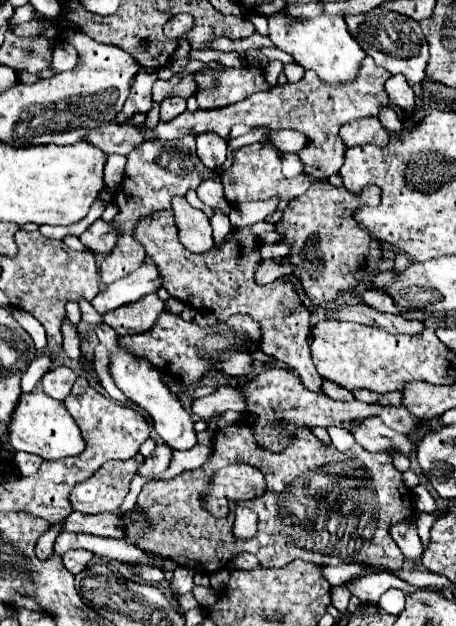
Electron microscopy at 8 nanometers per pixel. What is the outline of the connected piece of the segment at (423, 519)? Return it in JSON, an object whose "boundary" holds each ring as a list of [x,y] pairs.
{"boundary":[[[419,513],[417,515],[417,525],[419,525],[419,537],[421,537],[421,543],[423,543],[423,547],[427,547],[427,543],[429,543],[429,525],[433,523],[437,519],[437,515],[435,513]]]}

